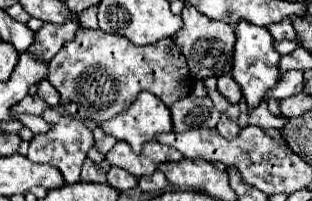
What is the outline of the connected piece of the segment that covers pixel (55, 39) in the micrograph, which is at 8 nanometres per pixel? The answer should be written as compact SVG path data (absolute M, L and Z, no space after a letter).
M68 21L66 25L60 25L60 27L44 23L44 27L40 31L36 31L36 41L28 51L36 53L40 59L50 61L64 43L74 39L76 31L78 31L78 25L72 21Z

